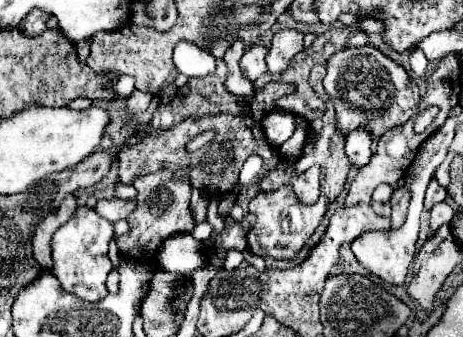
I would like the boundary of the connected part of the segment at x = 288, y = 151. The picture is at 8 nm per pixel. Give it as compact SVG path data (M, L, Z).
M294 115L294 119L296 119L296 125L298 125L296 131L292 133L292 137L286 143L282 143L278 147L280 157L284 161L296 161L296 159L300 159L300 153L304 149L304 141L306 141L306 135L308 135L308 129L310 129L310 123L306 119L302 119L298 115Z

